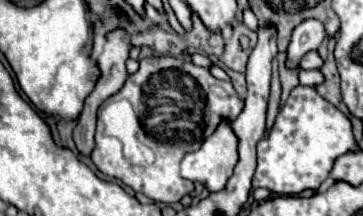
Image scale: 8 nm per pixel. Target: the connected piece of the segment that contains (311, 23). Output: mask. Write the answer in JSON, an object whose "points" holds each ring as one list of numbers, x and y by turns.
{"points":[[307,19,303,21,301,25,297,25,293,29,293,35,291,35,291,43,287,47,287,53,289,53,289,61,287,65,293,67,293,65,299,65,299,59,307,53,307,51,315,51,321,41,325,39,325,27,321,21,317,19]]}

